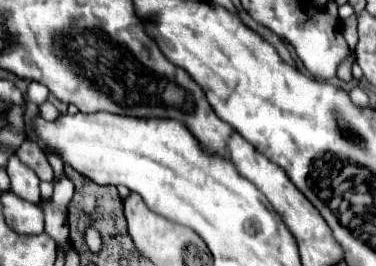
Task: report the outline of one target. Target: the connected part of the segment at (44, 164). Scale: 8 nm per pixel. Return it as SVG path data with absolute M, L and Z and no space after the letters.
M26 139L26 141L20 145L20 149L16 151L16 157L18 157L24 165L28 165L42 181L52 181L52 167L50 167L50 163L48 163L44 151L38 147L36 141Z

